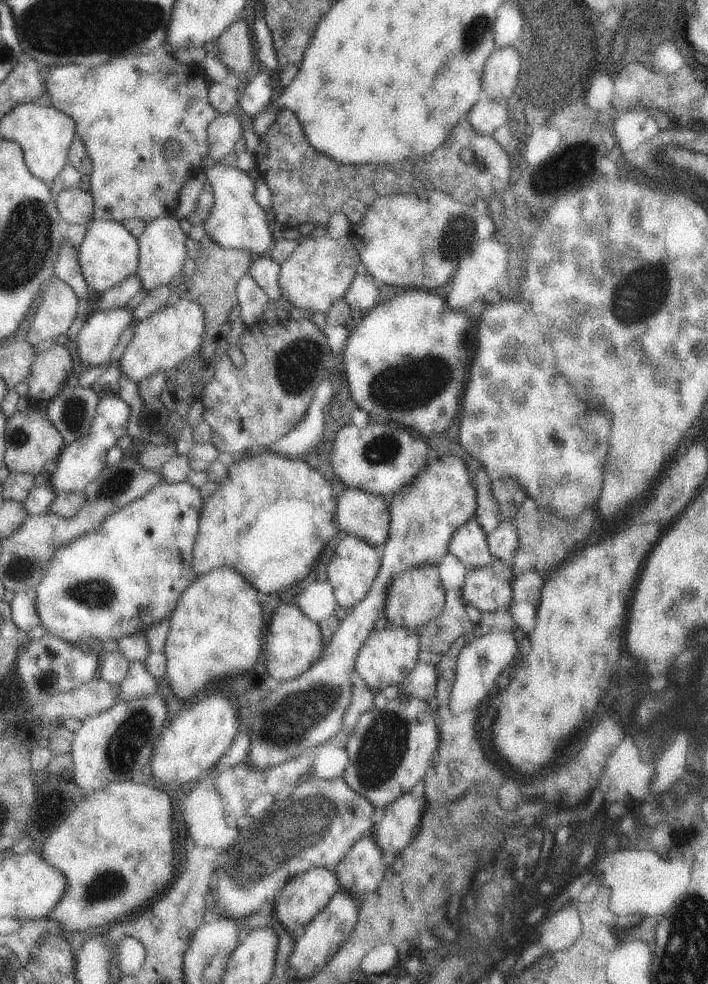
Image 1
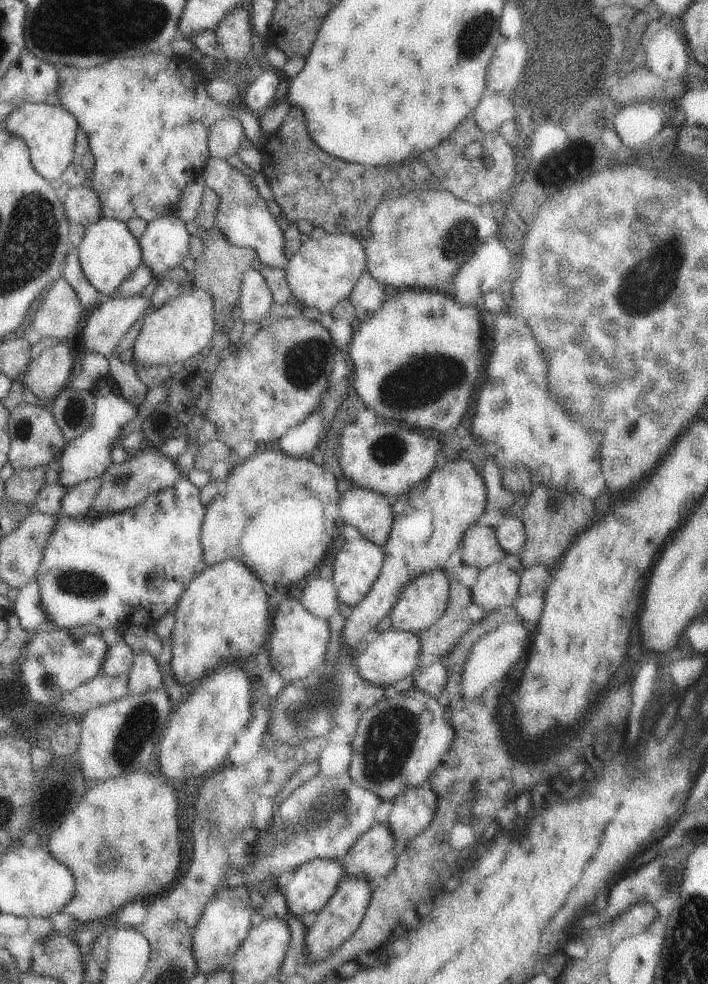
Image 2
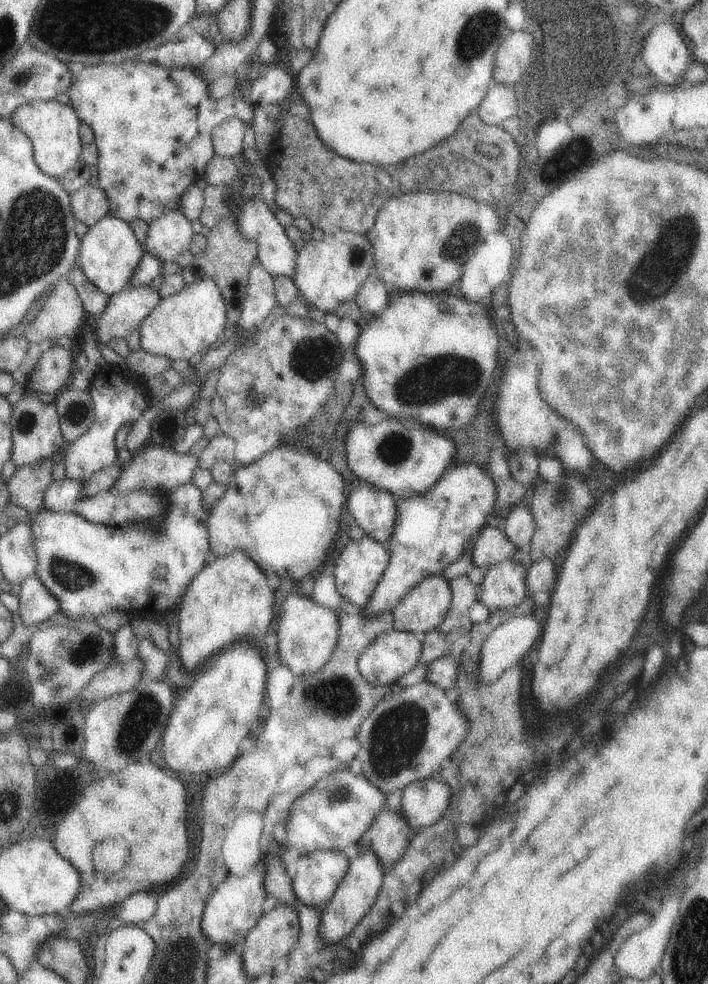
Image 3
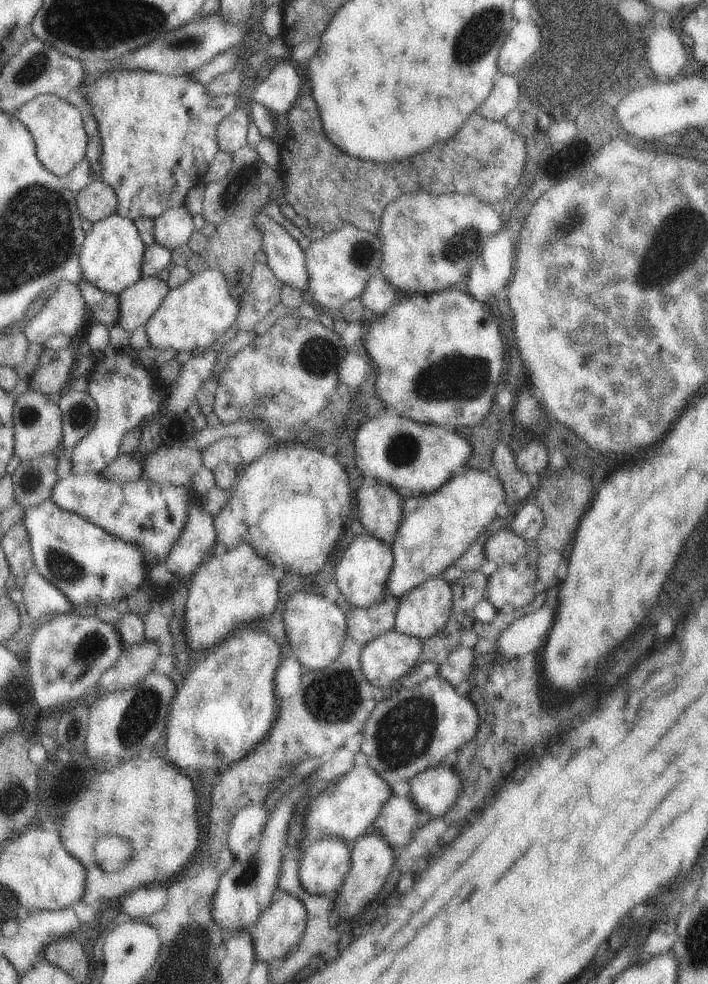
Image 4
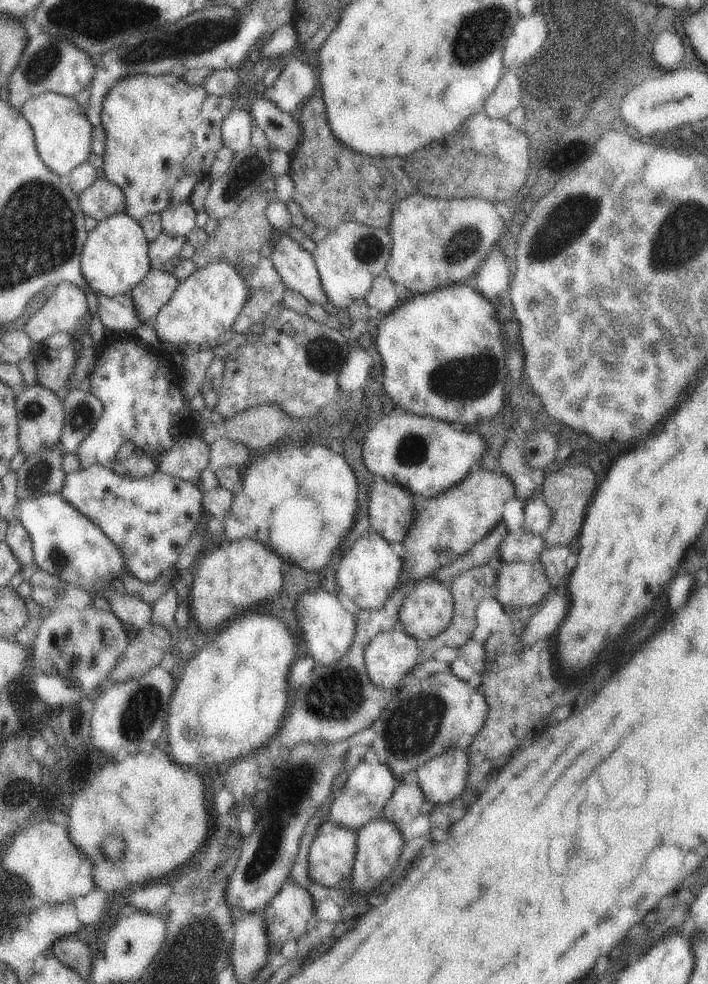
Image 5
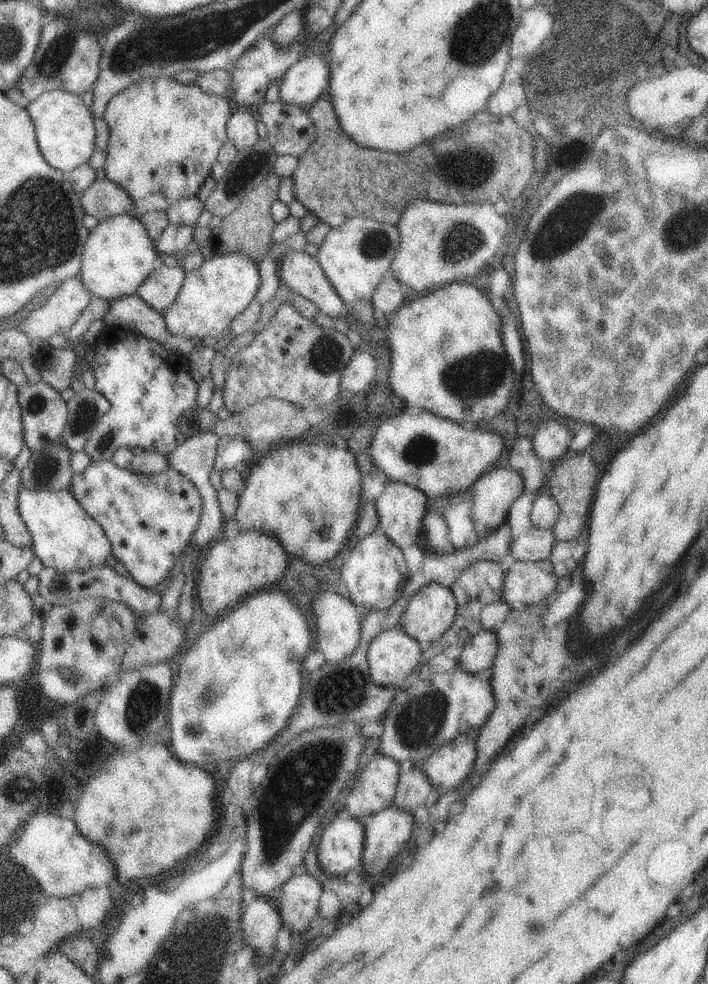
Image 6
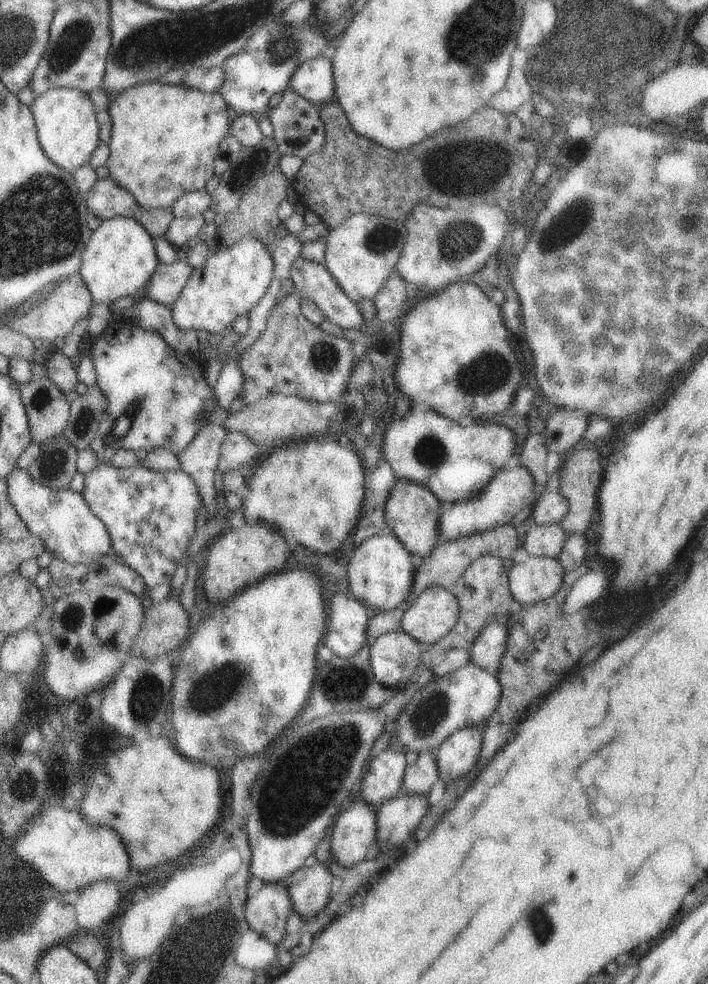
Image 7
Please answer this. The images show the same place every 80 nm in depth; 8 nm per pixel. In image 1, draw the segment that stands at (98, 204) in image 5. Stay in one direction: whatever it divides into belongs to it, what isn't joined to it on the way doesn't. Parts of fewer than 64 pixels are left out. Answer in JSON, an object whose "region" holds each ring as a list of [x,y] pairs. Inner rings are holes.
{"region":[[[80,186],[61,190],[55,198],[55,203],[66,226],[88,226],[94,219],[94,199],[90,192],[82,190]]]}

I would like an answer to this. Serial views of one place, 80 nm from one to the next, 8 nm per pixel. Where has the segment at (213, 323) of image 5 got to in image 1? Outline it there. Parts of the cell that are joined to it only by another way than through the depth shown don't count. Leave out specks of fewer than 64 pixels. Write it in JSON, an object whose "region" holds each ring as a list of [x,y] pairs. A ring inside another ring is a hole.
{"region":[[[183,297],[175,305],[166,305],[139,322],[132,330],[132,338],[118,360],[121,376],[139,383],[153,374],[177,368],[182,360],[192,360],[203,339],[204,313],[199,304]]]}

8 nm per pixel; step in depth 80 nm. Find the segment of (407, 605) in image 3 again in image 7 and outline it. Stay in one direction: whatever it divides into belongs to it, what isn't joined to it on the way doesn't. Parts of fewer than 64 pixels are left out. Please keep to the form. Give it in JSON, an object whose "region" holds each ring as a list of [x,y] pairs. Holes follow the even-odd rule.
{"region":[[[443,587],[428,588],[426,592],[422,592],[416,602],[404,612],[400,630],[405,634],[412,636],[423,648],[437,644],[444,636],[450,633],[454,628],[459,616],[458,598],[454,594]]]}

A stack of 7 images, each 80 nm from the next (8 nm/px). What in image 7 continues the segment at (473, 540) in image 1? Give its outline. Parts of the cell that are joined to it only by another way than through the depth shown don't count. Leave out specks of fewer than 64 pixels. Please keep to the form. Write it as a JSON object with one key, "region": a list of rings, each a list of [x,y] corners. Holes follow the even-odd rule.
{"region":[[[548,524],[548,526],[528,526],[524,538],[524,550],[531,556],[544,556],[555,558],[564,548],[568,534],[564,532],[562,524]]]}

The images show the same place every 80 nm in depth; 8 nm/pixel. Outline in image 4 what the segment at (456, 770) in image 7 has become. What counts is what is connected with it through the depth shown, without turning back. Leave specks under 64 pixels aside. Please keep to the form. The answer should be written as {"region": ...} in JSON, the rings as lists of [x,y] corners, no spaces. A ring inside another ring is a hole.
{"region":[[[455,756],[410,779],[410,800],[418,812],[428,812],[430,820],[444,816],[459,795],[461,780],[453,766]]]}

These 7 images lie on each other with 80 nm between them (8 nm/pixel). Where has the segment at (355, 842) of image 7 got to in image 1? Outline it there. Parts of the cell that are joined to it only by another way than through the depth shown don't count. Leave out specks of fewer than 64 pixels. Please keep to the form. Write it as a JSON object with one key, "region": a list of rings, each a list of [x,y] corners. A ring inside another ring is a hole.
{"region":[[[313,866],[288,881],[288,884],[285,884],[285,887],[281,889],[275,900],[274,916],[284,926],[283,930],[292,935],[294,932],[306,928],[306,925],[326,908],[338,889],[339,882],[331,870]]]}

